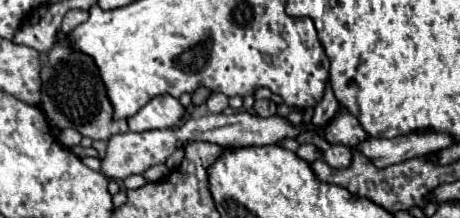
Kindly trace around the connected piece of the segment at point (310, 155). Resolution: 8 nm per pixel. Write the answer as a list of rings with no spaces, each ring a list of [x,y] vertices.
[[[303,144],[303,146],[297,150],[297,154],[299,154],[303,160],[307,160],[307,162],[315,162],[315,160],[319,160],[319,158],[323,156],[323,152],[321,152],[315,144]]]

